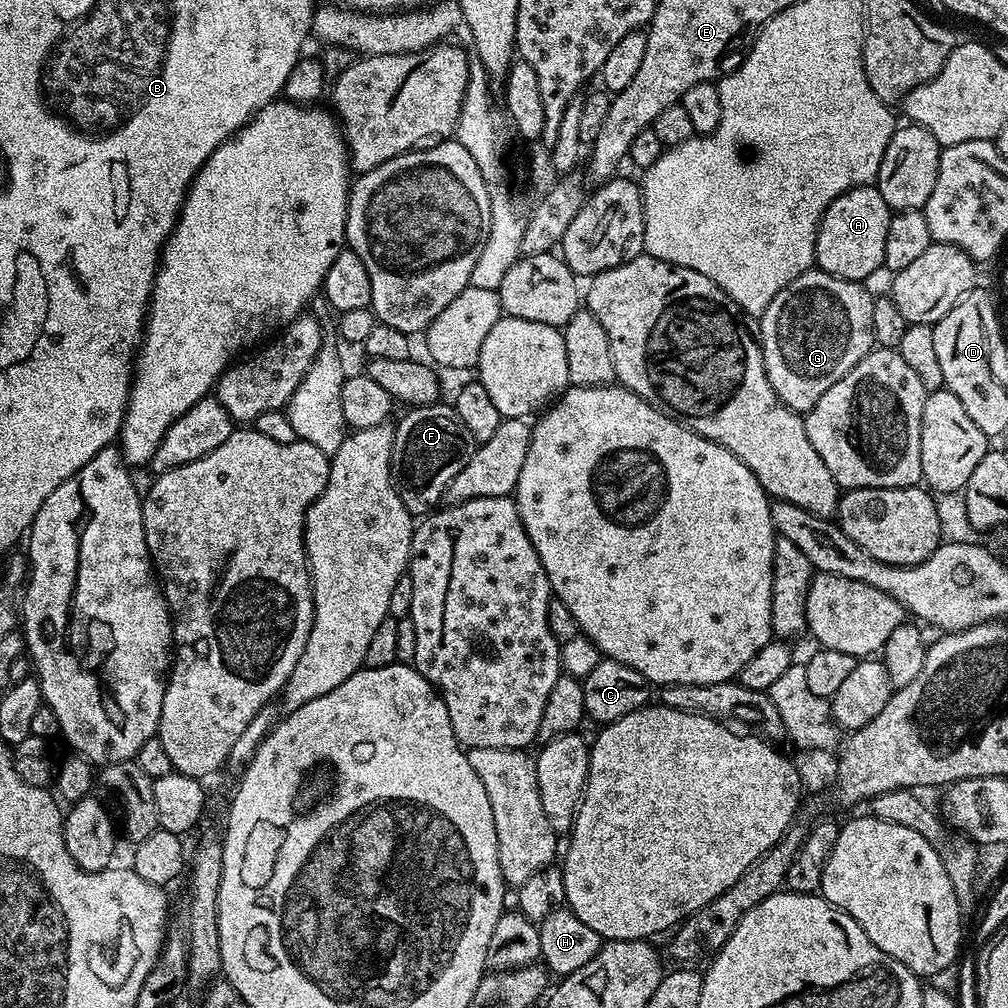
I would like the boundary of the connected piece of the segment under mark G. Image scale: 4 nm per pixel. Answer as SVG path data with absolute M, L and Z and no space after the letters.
M809 270L778 290L770 306L766 306L758 318L758 339L766 378L770 378L774 394L778 394L778 398L791 412L808 413L814 402L818 402L818 398L822 398L822 394L826 394L826 390L830 390L838 378L850 374L850 370L854 370L854 366L858 366L858 362L862 362L862 358L872 351L876 344L872 305L874 296L864 287L863 283L854 280L843 280L828 272Z

